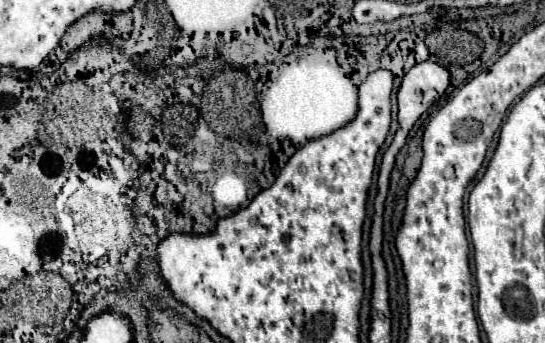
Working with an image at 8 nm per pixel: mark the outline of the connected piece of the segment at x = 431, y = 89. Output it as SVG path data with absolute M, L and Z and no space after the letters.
M424 61L424 63L418 63L414 65L404 77L402 77L402 83L398 87L398 123L400 123L400 129L396 131L390 147L386 149L384 157L382 157L382 165L380 165L380 171L378 171L378 191L376 191L376 207L382 207L384 205L384 197L388 193L388 181L390 181L390 171L394 167L394 159L396 159L396 153L400 151L400 147L404 145L412 125L416 123L416 119L446 91L450 83L450 75L444 67L440 67L438 63L432 63L432 61Z

